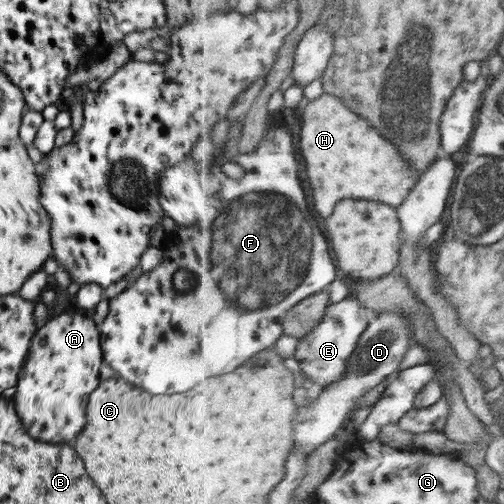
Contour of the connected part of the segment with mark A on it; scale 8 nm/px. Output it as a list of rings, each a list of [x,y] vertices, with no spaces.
[[[59,314],[33,333],[27,356],[11,397],[15,413],[28,435],[46,443],[71,444],[85,424],[85,400],[97,388],[102,352],[93,319]]]

